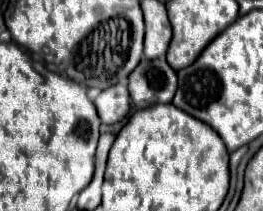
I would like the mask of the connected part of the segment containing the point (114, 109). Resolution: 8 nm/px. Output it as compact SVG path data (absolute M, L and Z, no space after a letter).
M115 84L99 94L95 100L95 108L99 112L99 118L103 124L111 126L127 118L127 112L131 110L131 96L127 92L125 84Z

